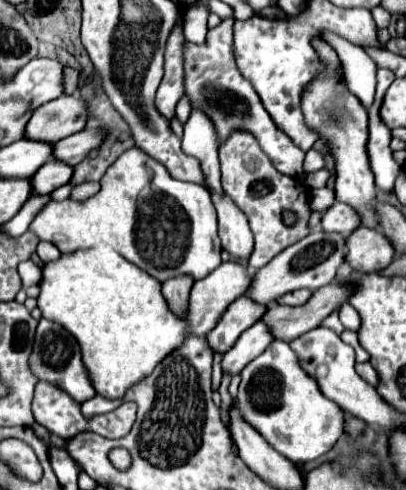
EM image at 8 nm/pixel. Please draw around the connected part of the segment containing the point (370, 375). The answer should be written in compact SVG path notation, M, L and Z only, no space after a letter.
M370 362L357 363L357 365L355 365L355 371L359 373L361 379L365 379L365 381L371 383L373 387L377 387L377 381L379 381L379 379L377 379L377 371L371 367Z

